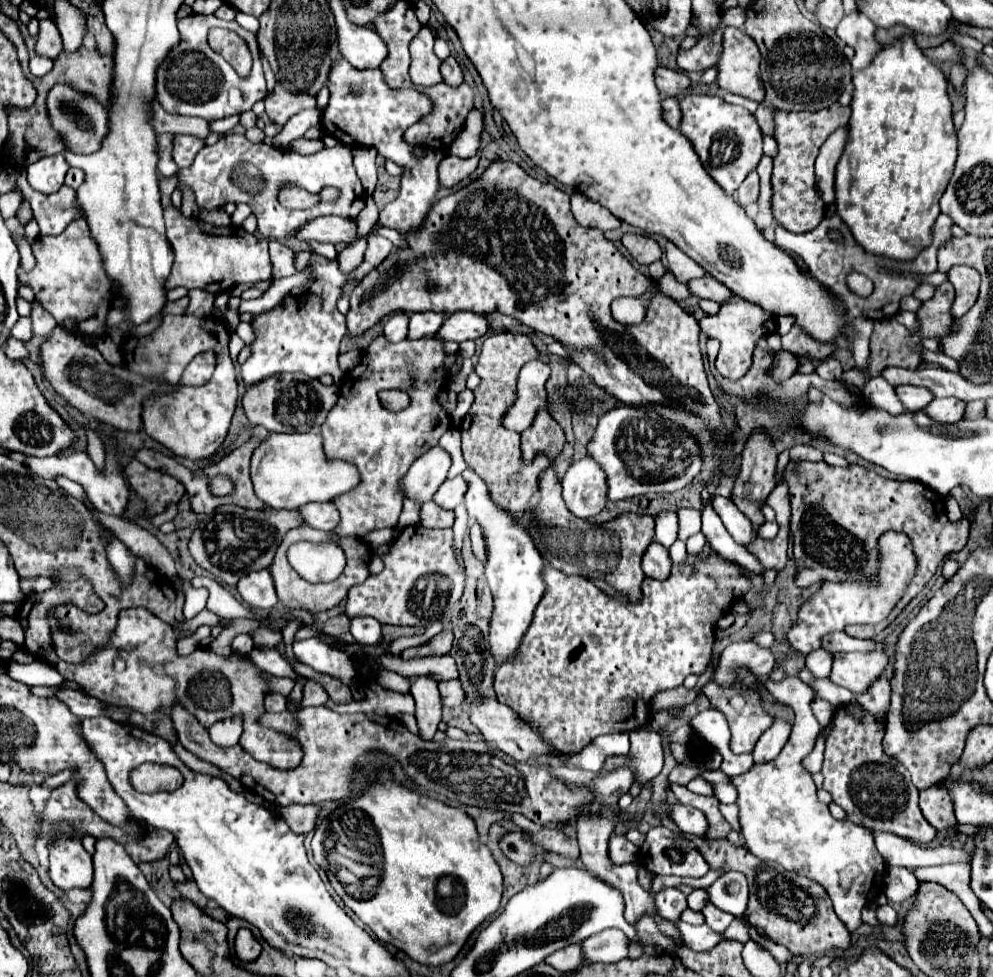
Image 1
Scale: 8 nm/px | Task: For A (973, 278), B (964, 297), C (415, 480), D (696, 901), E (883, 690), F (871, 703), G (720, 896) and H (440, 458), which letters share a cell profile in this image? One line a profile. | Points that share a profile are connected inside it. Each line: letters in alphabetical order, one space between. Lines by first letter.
A B
C H
D
E F
G

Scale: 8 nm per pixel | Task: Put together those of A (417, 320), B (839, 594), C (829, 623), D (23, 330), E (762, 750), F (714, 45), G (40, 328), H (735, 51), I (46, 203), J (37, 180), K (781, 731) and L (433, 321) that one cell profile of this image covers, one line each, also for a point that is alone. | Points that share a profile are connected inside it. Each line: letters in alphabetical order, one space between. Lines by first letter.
A L
B C
D
E K
F
G
H
I
J

